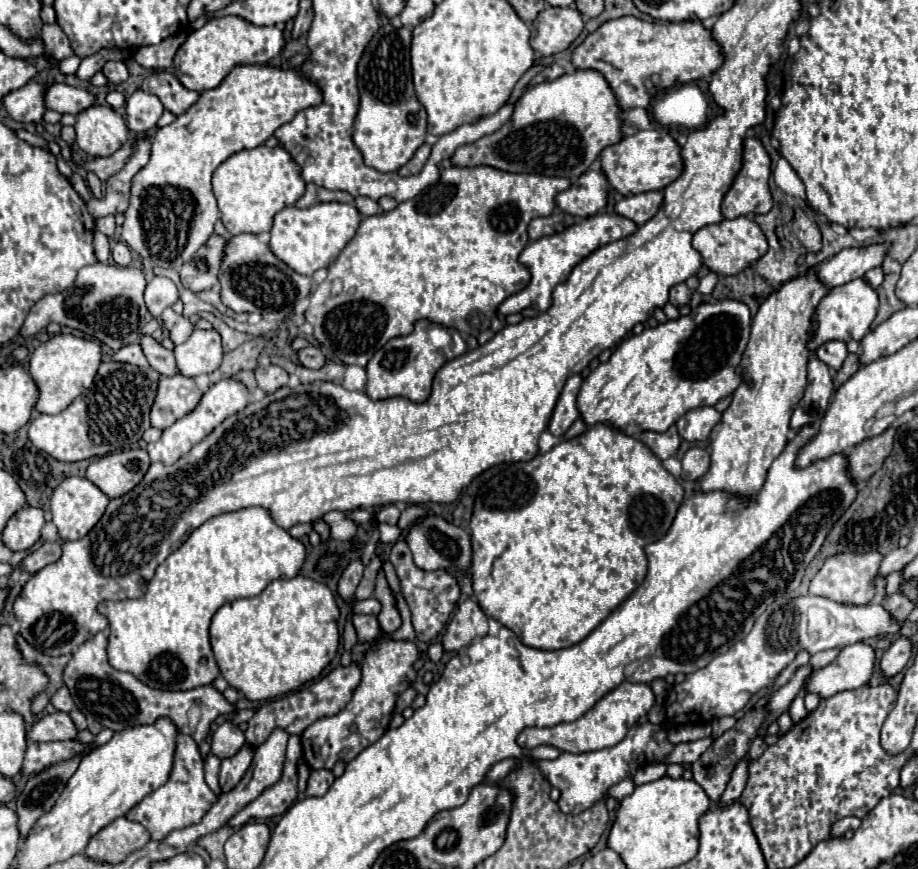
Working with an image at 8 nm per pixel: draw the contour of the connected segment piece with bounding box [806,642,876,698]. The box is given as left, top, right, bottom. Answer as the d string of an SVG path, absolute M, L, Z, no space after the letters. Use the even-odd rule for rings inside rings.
M864 642L844 646L834 662L812 672L806 692L830 698L844 690L856 690L872 678L874 658L874 648Z

